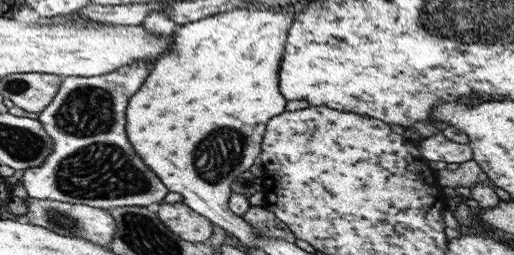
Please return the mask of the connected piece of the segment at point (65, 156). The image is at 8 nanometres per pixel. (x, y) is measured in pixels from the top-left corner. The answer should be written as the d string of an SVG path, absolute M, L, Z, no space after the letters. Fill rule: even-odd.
M131 61L111 74L63 78L51 103L38 113L53 148L39 167L23 171L20 182L27 196L104 210L163 201L167 188L135 157L123 131L125 101L145 81L149 67L147 61Z

